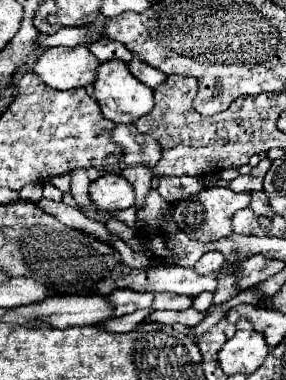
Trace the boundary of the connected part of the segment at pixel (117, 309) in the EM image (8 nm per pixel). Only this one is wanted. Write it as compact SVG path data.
M114 290L110 296L106 296L106 300L114 304L114 316L126 316L138 308L150 308L152 298L154 294L134 290Z

